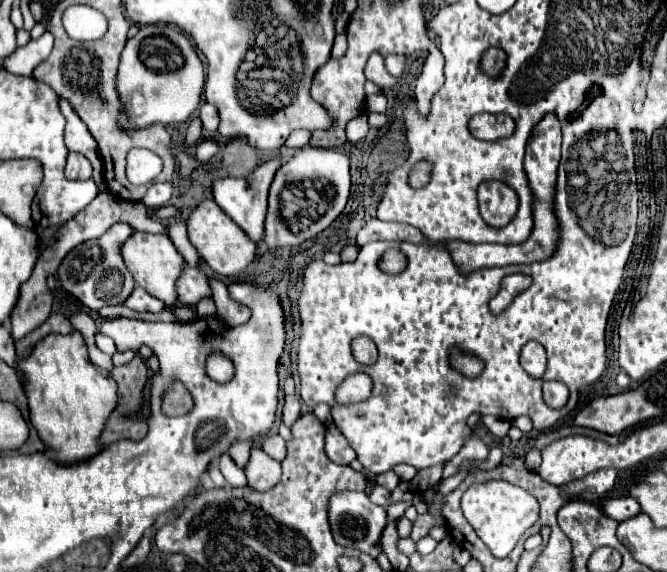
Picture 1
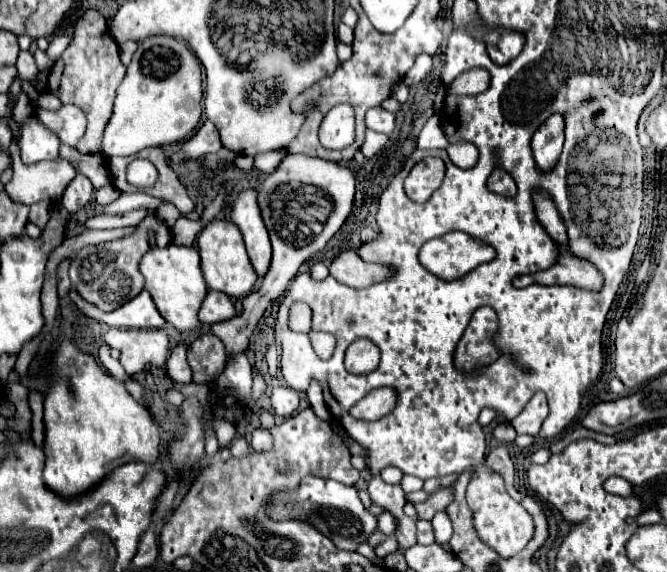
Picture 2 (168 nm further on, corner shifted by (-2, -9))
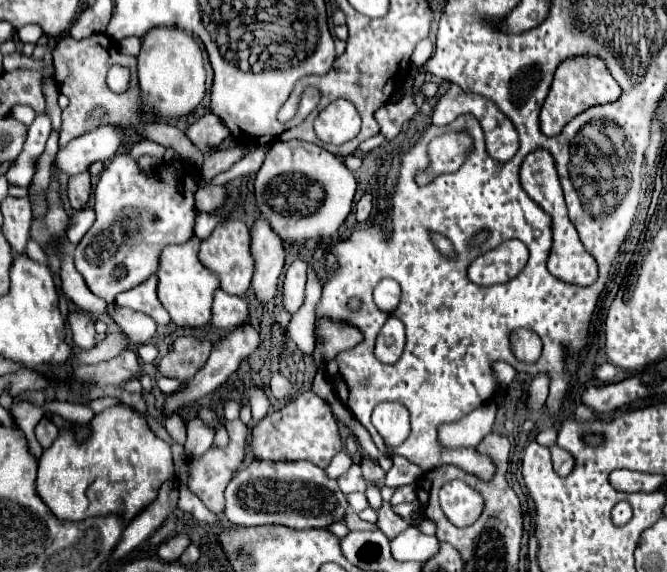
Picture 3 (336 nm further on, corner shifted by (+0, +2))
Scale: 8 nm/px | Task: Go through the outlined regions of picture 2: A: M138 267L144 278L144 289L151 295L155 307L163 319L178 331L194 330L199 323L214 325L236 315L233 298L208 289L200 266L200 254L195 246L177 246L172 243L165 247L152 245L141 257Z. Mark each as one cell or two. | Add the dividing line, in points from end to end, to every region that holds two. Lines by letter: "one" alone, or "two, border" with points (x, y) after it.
A: two, border (208, 289), (197, 311), (197, 318), (200, 322)

